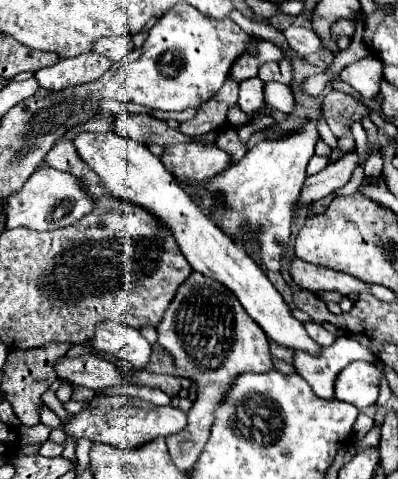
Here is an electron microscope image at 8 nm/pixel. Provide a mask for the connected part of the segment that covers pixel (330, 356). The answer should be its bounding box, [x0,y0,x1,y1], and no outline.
[292,336,376,398]

